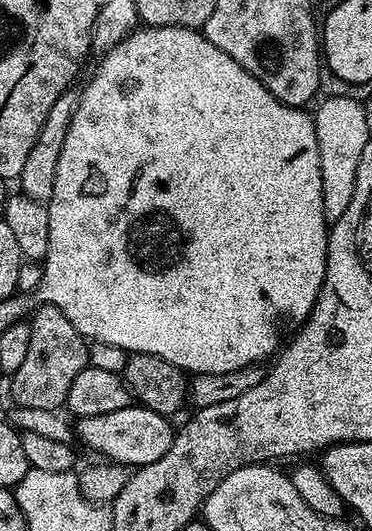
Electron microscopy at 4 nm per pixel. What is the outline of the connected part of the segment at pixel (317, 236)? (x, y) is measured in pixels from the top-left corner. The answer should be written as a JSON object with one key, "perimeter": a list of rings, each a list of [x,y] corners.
{"perimeter":[[[146,27],[127,35],[121,43],[115,43],[113,47],[103,52],[100,64],[96,67],[96,76],[85,85],[84,91],[79,92],[80,100],[74,109],[74,117],[66,129],[66,141],[62,144],[62,153],[58,153],[58,173],[54,173],[54,193],[46,206],[50,213],[50,249],[42,261],[44,272],[40,282],[39,294],[44,295],[43,302],[50,307],[56,307],[62,313],[66,313],[66,321],[78,329],[78,333],[85,340],[92,343],[105,343],[106,345],[118,345],[118,349],[137,355],[157,355],[162,361],[170,361],[170,365],[180,368],[185,373],[192,375],[205,375],[206,373],[230,373],[243,367],[263,364],[263,359],[271,360],[277,354],[278,348],[291,336],[299,331],[316,304],[316,298],[326,277],[326,261],[328,260],[328,233],[330,222],[323,212],[322,201],[322,170],[319,165],[318,137],[315,136],[315,121],[299,107],[287,107],[258,77],[246,73],[230,53],[222,53],[218,45],[214,45],[204,35],[203,30],[191,27]]]}

